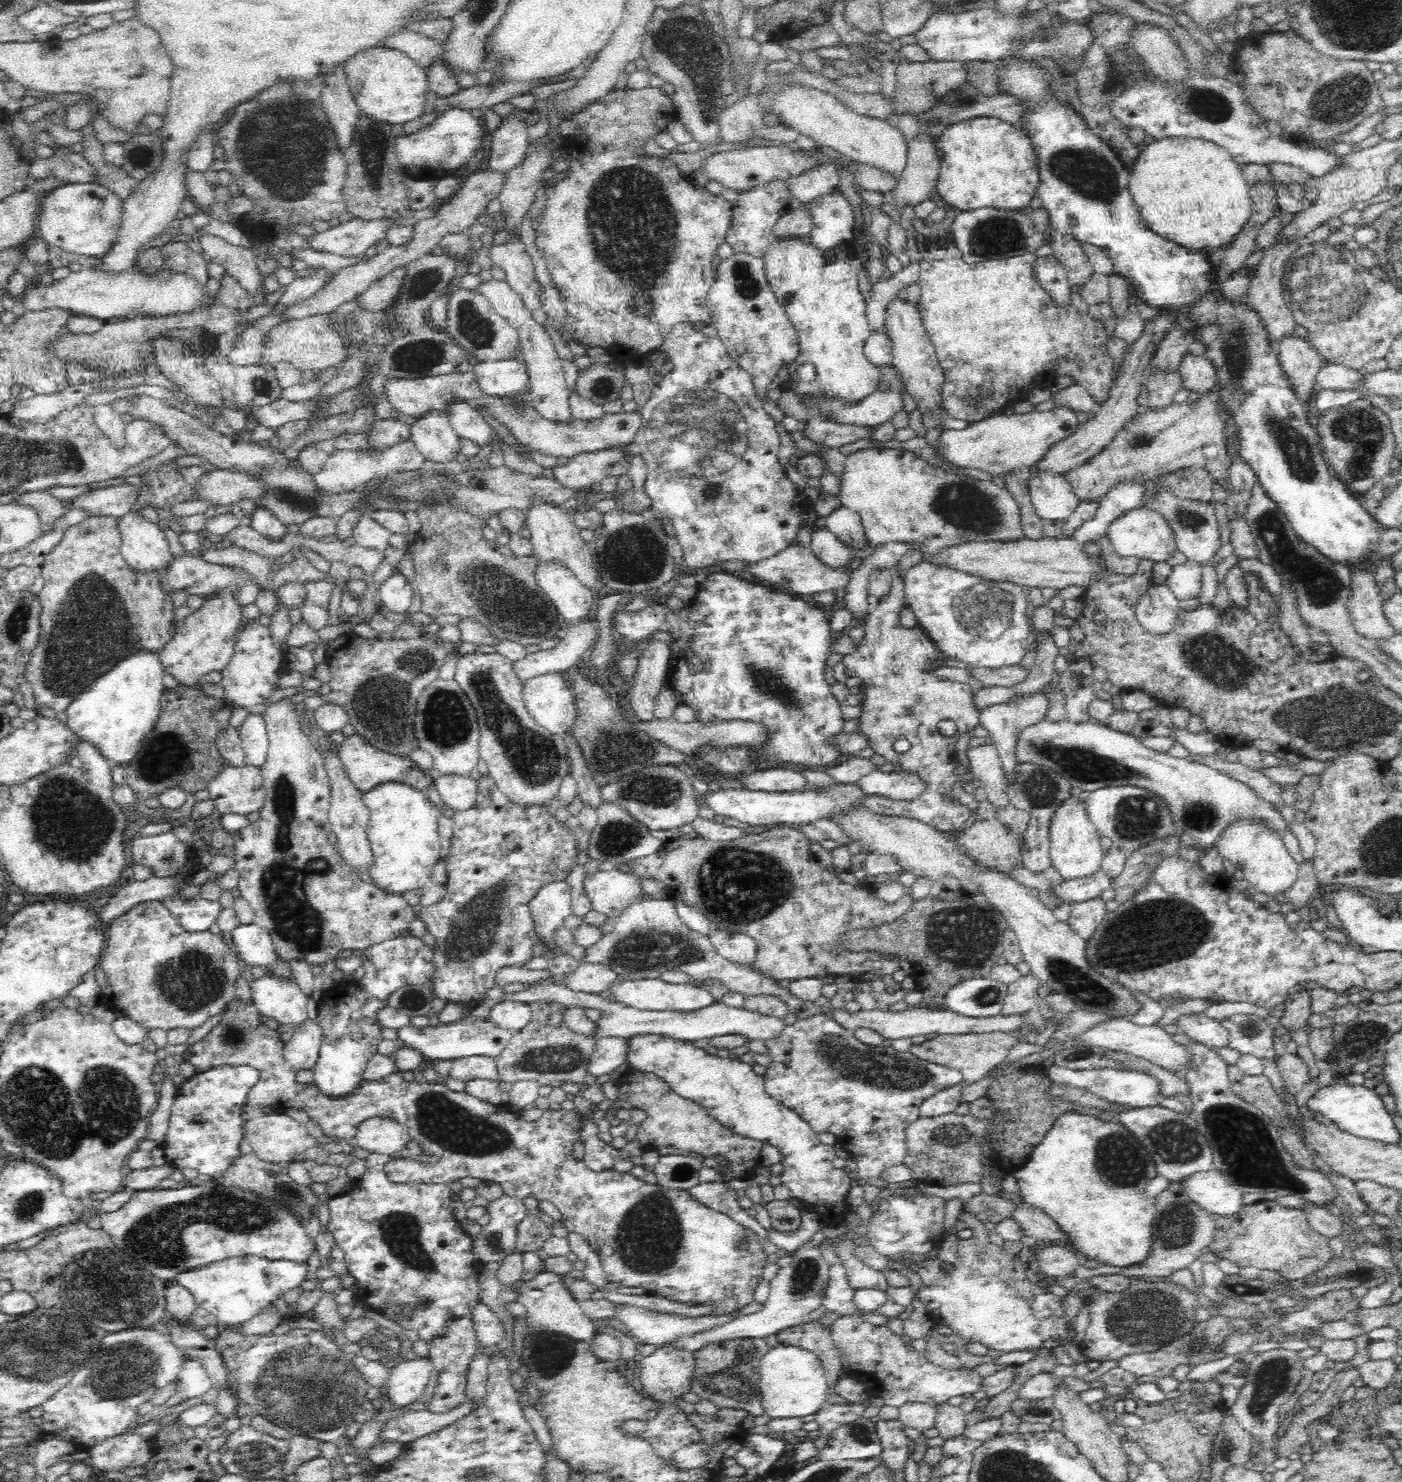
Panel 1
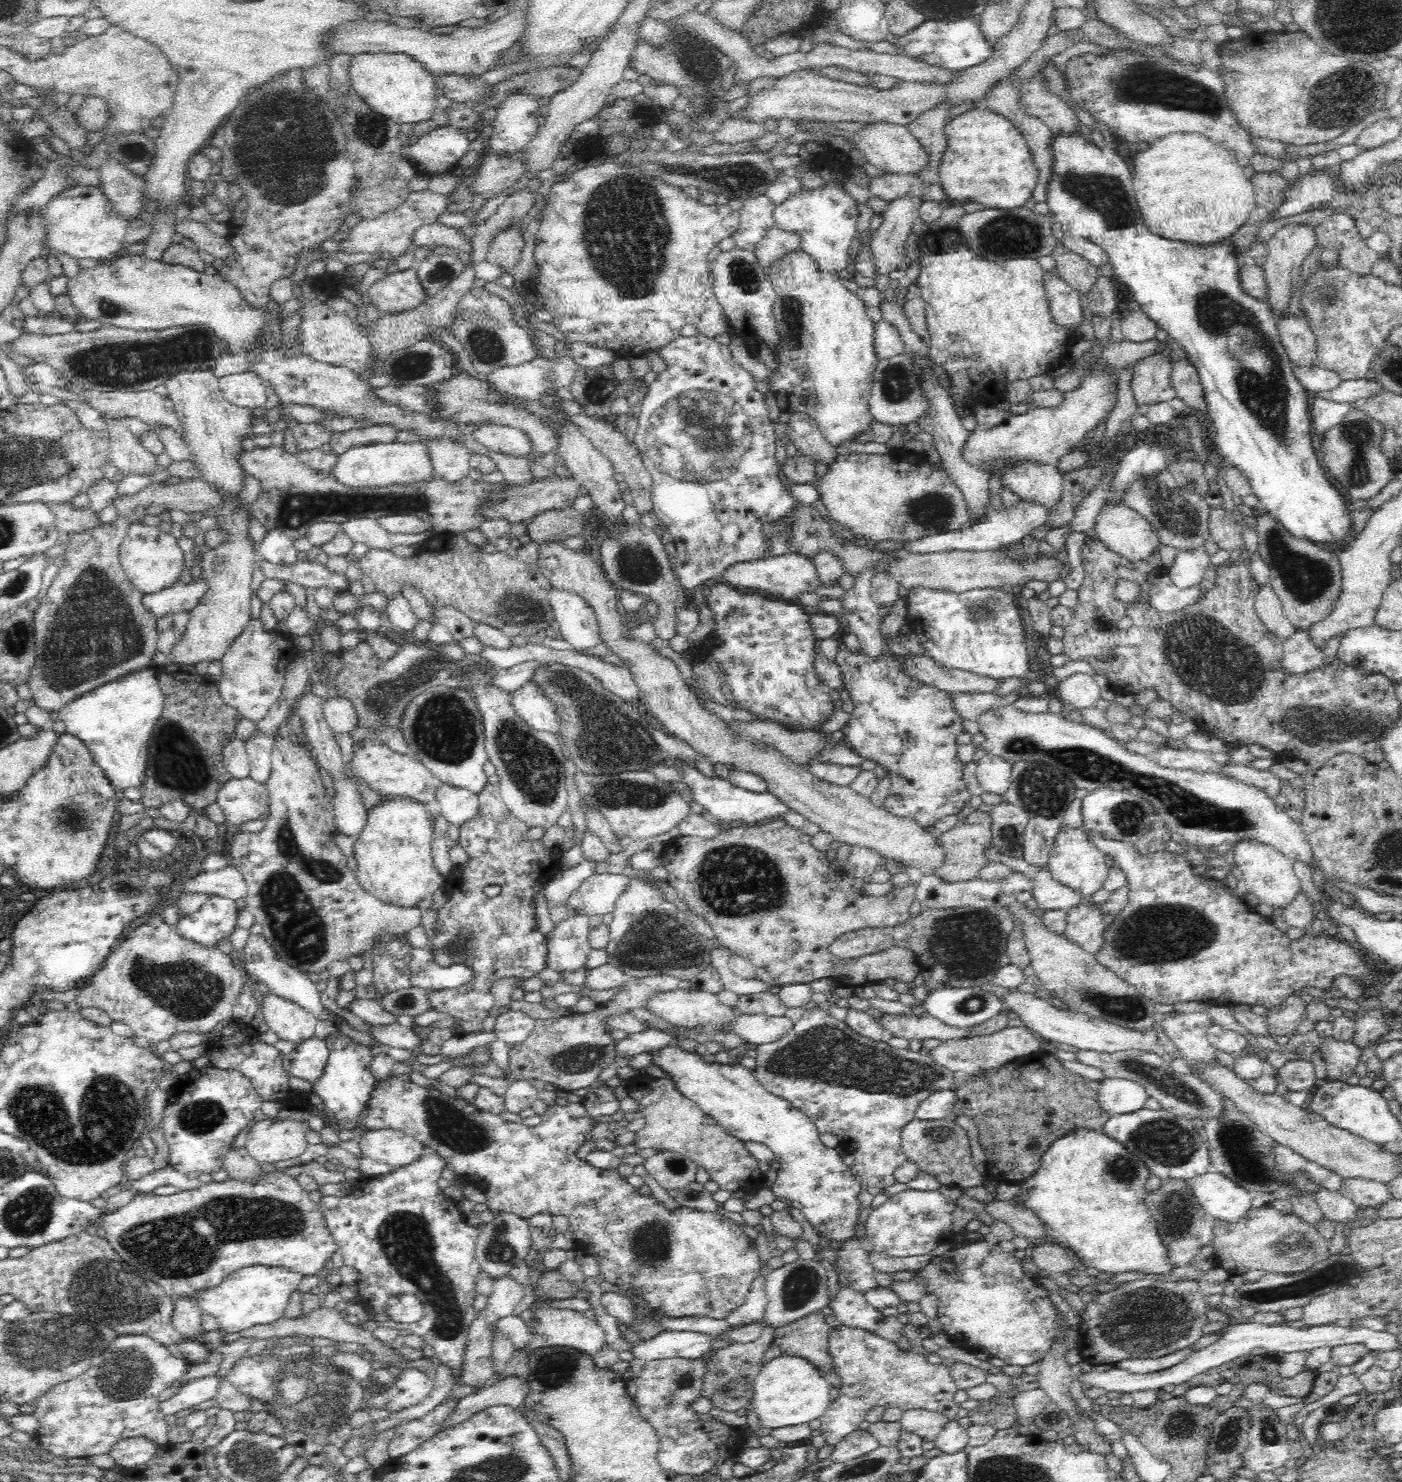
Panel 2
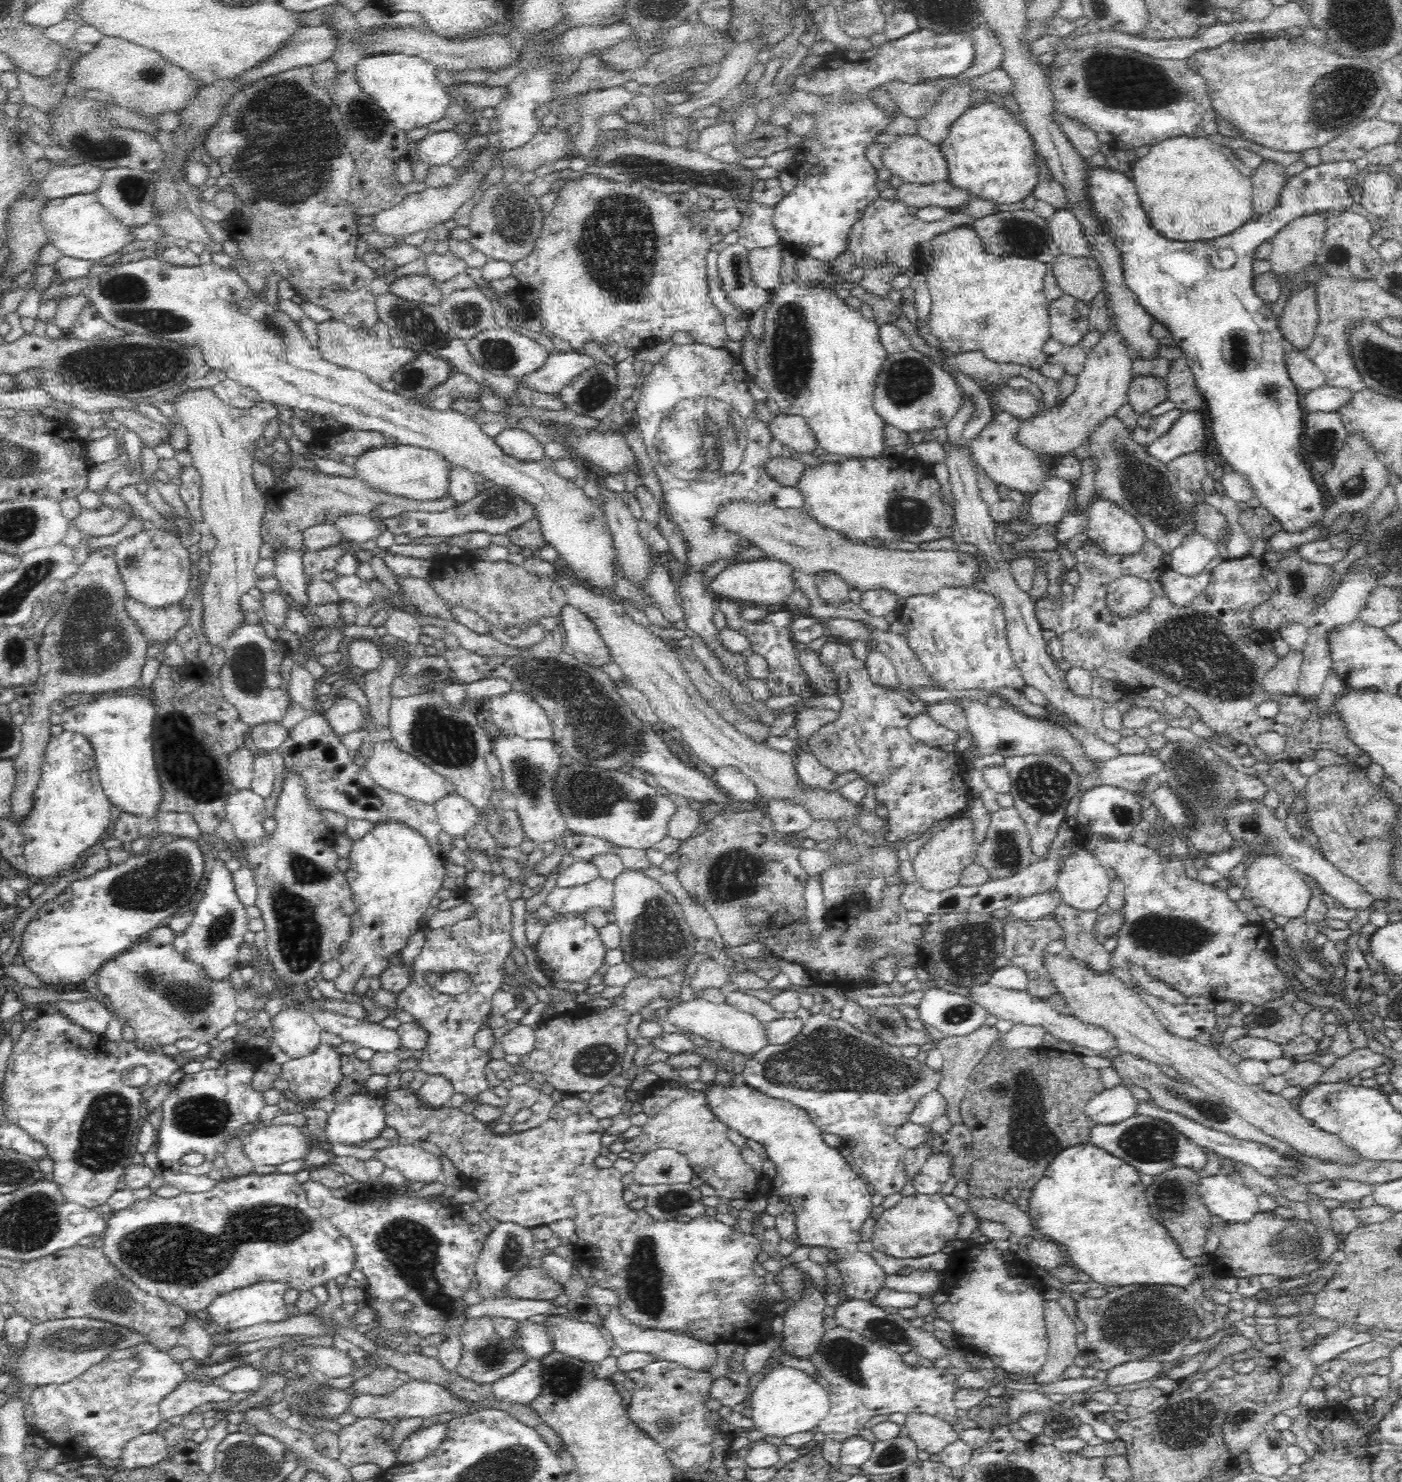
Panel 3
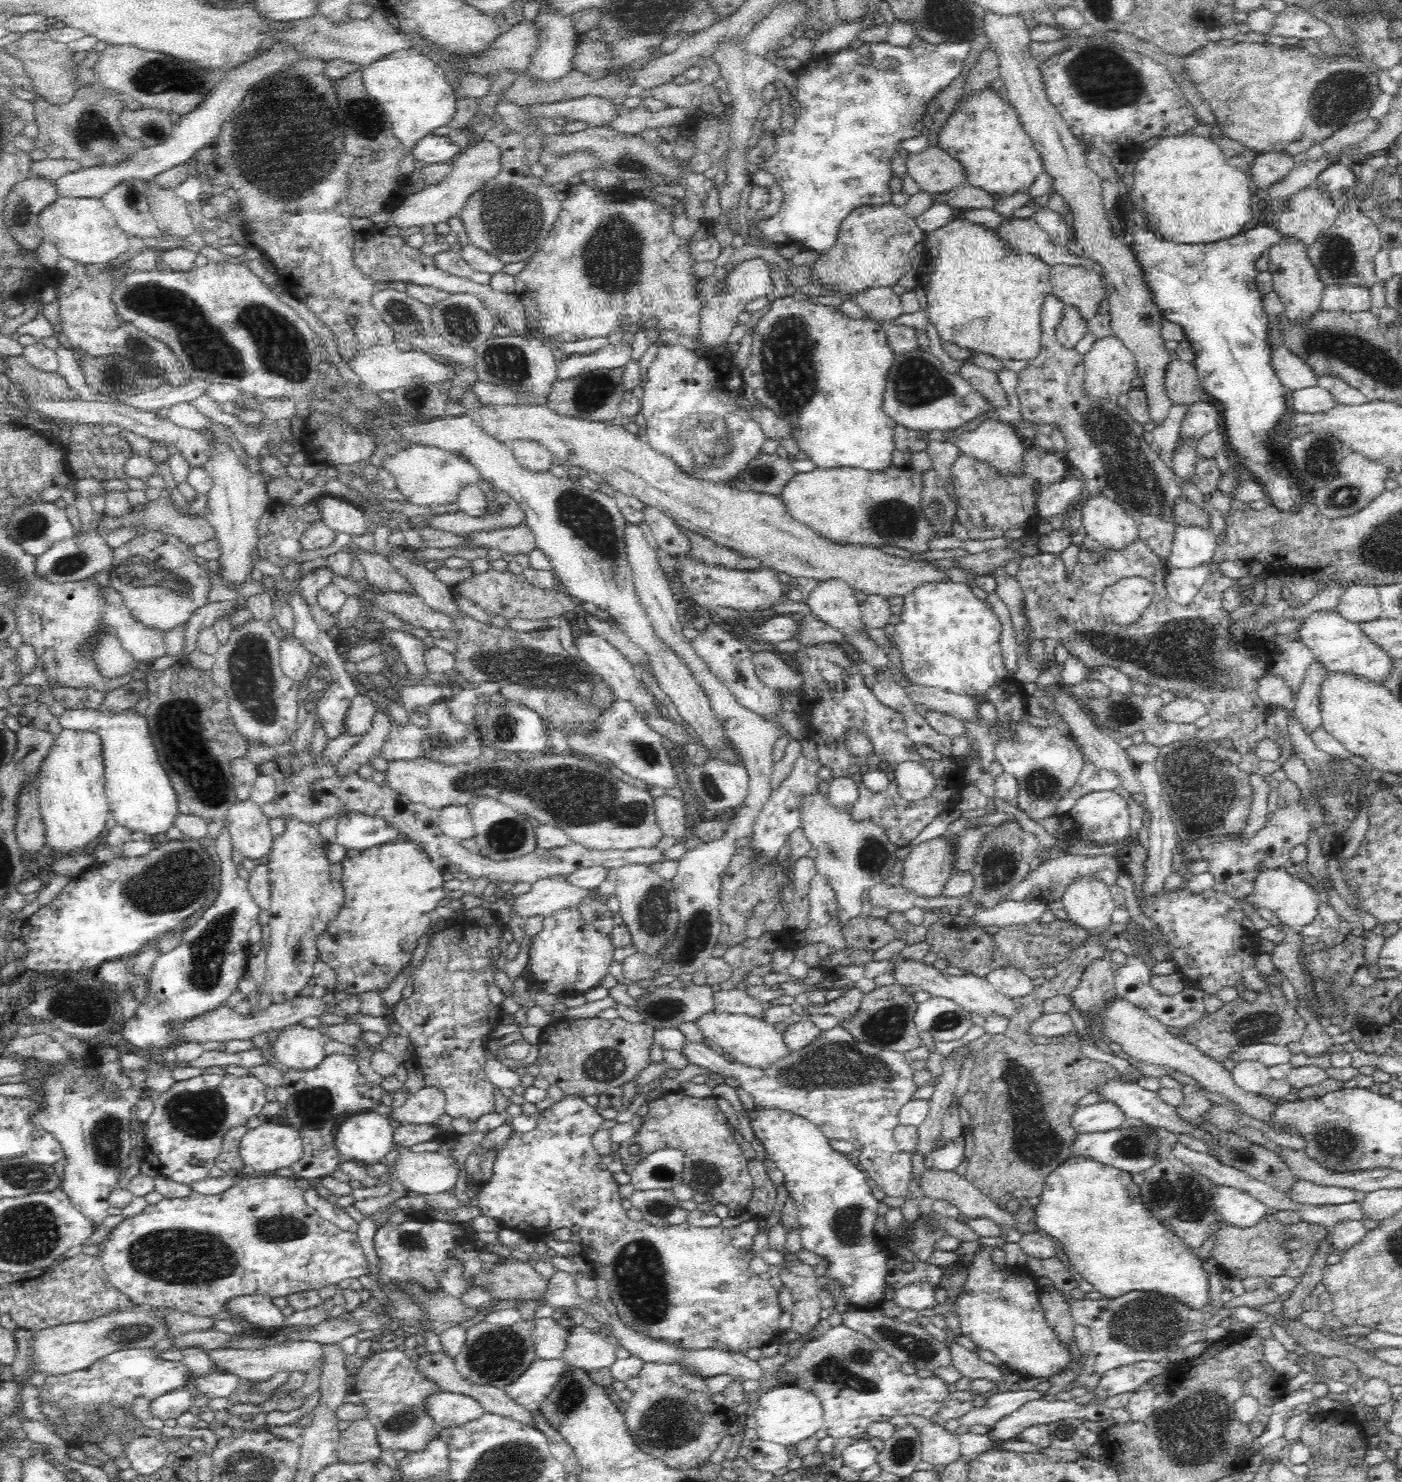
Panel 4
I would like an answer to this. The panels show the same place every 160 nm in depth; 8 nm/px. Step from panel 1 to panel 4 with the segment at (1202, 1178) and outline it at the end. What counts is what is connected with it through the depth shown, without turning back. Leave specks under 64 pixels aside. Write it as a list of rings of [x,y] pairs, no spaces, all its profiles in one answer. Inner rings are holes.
[[[1215,1186],[1212,1198],[1218,1217],[1238,1228],[1256,1226],[1266,1215],[1267,1206],[1260,1199],[1237,1188]]]

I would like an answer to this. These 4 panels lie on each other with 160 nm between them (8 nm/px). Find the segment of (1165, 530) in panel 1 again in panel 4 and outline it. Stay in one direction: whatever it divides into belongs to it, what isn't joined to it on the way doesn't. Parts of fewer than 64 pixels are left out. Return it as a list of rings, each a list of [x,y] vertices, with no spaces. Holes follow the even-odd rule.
[[[1090,495],[1084,499],[1082,527],[1093,542],[1102,544],[1108,550],[1122,550],[1138,540],[1138,526],[1133,517],[1120,504],[1105,497]]]

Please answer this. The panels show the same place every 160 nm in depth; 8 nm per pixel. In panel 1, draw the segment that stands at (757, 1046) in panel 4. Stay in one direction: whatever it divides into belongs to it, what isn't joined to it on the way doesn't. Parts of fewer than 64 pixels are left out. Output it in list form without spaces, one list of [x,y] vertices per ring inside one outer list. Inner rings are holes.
[[[660,978],[647,980],[616,980],[608,992],[618,1003],[640,1011],[657,1011],[662,1013],[696,1013],[711,1008],[717,1000],[711,992],[696,987],[692,983],[669,984]]]

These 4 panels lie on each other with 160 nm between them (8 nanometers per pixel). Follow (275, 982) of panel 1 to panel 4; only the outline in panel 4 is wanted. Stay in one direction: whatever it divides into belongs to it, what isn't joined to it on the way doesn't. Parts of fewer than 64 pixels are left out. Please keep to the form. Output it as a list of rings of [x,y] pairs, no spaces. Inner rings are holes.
[[[298,1024],[280,1031],[274,1051],[278,1062],[284,1068],[316,1070],[327,1058],[324,1046],[328,1042],[317,1029]]]

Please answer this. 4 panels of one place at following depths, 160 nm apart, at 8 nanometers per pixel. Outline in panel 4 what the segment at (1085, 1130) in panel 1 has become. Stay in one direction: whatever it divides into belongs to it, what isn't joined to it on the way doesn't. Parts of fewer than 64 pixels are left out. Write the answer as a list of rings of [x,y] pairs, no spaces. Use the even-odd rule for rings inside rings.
[[[1082,1156],[1069,1157],[1048,1176],[1039,1203],[1033,1210],[1037,1230],[1048,1233],[1062,1244],[1064,1253],[1070,1259],[1071,1271],[1081,1274],[1096,1292],[1106,1296],[1106,1300],[1114,1300],[1137,1290],[1172,1297],[1179,1304],[1196,1312],[1204,1311],[1204,1308],[1210,1306],[1209,1274],[1203,1268],[1204,1261],[1198,1258],[1197,1249],[1188,1247],[1174,1231],[1167,1229],[1146,1208],[1140,1197],[1139,1186],[1132,1181],[1130,1173],[1097,1164]]]

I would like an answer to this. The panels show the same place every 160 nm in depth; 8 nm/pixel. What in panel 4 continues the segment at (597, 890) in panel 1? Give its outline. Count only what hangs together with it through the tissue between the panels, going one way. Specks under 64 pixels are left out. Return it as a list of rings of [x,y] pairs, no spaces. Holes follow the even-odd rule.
[[[544,878],[535,882],[528,892],[521,894],[514,901],[511,901],[515,914],[522,918],[538,916],[547,917],[559,910],[579,905],[581,898],[596,893],[614,915],[620,913],[620,903],[615,895],[610,898],[603,898],[597,890],[584,890],[572,884],[566,878]]]

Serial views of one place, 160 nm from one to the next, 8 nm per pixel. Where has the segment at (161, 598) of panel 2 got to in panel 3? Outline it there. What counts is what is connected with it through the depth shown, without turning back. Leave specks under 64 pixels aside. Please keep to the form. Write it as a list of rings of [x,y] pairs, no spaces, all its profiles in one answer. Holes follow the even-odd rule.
[[[132,599],[124,601],[124,608],[136,629],[142,633],[144,641],[158,644],[162,652],[176,639],[178,630],[186,626],[190,612],[190,609],[180,604],[166,606],[160,610],[148,610],[143,604]]]

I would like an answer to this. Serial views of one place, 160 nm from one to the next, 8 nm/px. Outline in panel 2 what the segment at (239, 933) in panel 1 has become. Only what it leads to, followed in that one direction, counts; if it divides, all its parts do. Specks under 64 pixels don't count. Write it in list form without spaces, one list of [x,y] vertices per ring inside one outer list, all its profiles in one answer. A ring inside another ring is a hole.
[[[250,934],[242,952],[245,958],[245,976],[247,979],[259,980],[270,989],[269,993],[300,1006],[320,1022],[332,1022],[335,1026],[338,1024],[340,1021],[339,1016],[336,1016],[334,1012],[327,1010],[322,1005],[320,994],[314,982],[310,981],[306,973],[294,969],[280,960],[275,950],[270,946],[269,942],[266,942],[262,934]]]

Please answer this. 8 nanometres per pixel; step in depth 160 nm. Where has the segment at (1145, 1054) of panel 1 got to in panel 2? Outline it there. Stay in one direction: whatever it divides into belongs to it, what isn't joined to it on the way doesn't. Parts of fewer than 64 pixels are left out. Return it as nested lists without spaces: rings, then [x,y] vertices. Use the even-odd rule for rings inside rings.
[[[1008,992],[1002,998],[1002,1010],[1014,1012],[1022,1025],[1036,1033],[1043,1041],[1068,1044],[1080,1050],[1095,1052],[1122,1052],[1124,1050],[1135,1053],[1137,1050],[1155,1052],[1158,1045],[1157,1032],[1138,1033],[1136,1031],[1118,1027],[1110,1022],[1092,1018],[1083,1013],[1074,1013],[1069,1009],[1056,1009],[1048,1000],[1040,1000],[1036,994],[1024,994],[1024,992]]]

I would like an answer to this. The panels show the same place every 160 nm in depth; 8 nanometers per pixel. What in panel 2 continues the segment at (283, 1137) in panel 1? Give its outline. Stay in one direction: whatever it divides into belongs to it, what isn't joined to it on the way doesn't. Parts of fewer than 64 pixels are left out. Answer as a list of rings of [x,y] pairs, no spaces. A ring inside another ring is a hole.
[[[270,1117],[252,1126],[247,1133],[245,1149],[261,1163],[274,1165],[282,1160],[292,1160],[309,1145],[304,1132],[304,1126],[292,1120],[280,1122]]]

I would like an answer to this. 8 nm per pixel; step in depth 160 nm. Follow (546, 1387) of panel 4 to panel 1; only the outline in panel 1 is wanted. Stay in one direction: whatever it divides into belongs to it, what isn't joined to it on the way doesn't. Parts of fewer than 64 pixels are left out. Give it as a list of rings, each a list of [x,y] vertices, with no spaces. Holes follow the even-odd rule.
[[[466,1398],[458,1406],[443,1413],[435,1413],[428,1409],[422,1410],[422,1412],[408,1412],[400,1418],[388,1420],[382,1426],[380,1440],[381,1442],[401,1442],[404,1444],[427,1434],[440,1432],[446,1426],[472,1414],[478,1404],[478,1400]]]

